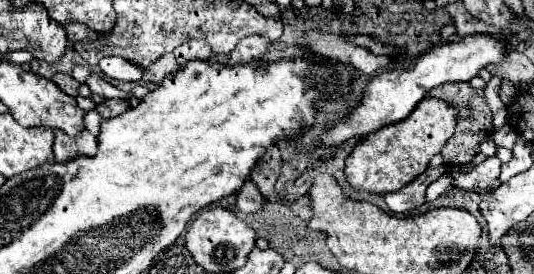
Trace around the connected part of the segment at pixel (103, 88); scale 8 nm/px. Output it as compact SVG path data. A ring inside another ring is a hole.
M96 71L88 77L88 81L86 81L86 85L90 87L90 91L92 93L96 93L96 95L100 95L100 97L104 97L104 99L114 99L114 97L118 97L118 99L122 99L126 93L124 91L120 91L118 87L114 87L114 85L110 85L106 79L102 79Z

